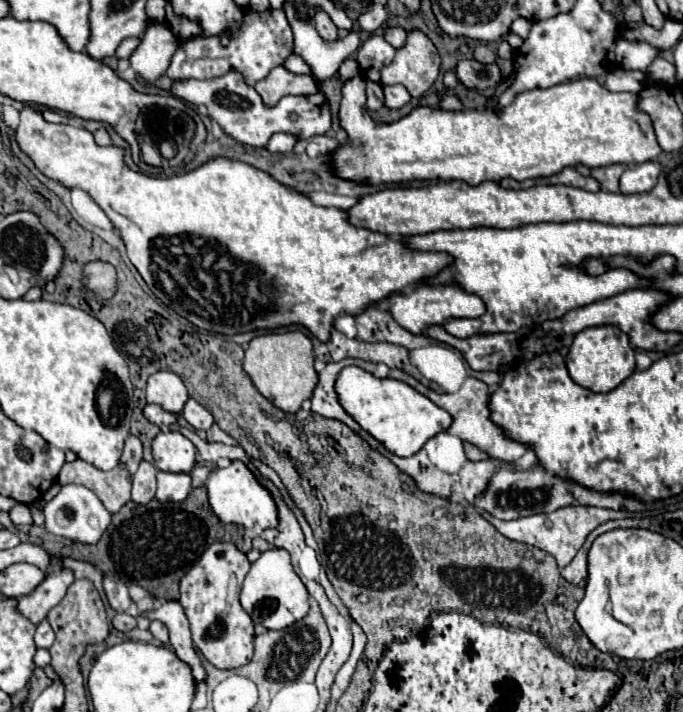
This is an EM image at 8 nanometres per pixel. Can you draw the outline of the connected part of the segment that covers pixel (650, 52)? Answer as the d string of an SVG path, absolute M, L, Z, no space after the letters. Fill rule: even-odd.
M620 38L616 42L616 62L618 62L618 66L628 68L628 70L644 72L658 54L660 54L660 50L648 42L624 40L624 38Z

